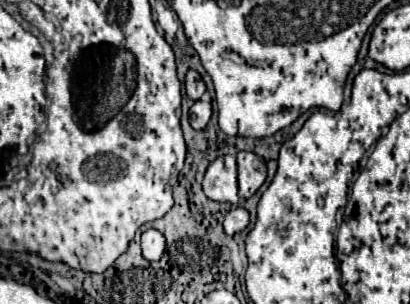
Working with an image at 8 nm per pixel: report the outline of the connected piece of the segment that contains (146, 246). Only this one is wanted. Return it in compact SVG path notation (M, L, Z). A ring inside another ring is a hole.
M146 230L142 234L142 256L150 262L158 262L166 252L166 238L158 230Z

